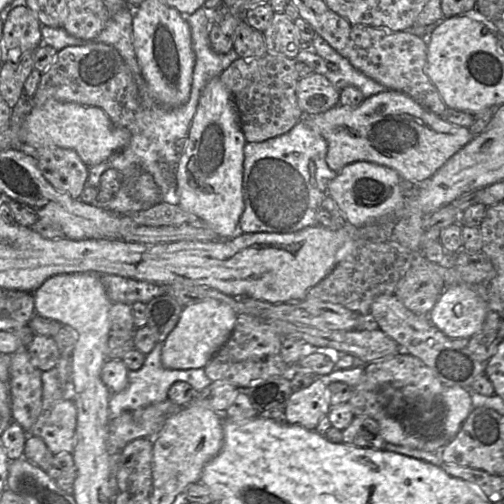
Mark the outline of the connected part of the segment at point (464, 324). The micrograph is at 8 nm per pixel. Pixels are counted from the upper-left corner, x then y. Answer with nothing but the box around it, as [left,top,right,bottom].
[429,285,487,340]

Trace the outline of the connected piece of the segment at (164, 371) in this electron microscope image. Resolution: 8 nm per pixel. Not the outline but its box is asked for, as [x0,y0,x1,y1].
[109,343,212,417]

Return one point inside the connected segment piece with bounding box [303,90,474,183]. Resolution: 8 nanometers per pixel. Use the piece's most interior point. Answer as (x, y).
(391, 129)

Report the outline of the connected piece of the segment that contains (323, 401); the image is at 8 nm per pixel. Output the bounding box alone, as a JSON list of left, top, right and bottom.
[285,378,330,430]

